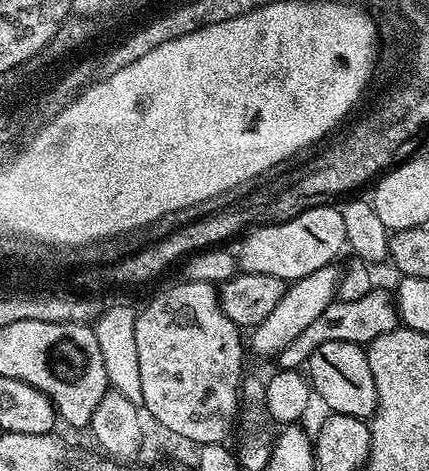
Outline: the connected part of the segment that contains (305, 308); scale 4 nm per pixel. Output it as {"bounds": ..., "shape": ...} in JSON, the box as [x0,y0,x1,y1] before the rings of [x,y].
{"bounds":[250,264,340,359],"shape":[[[332,264],[317,268],[317,272],[309,272],[309,276],[290,283],[277,308],[273,308],[273,312],[269,312],[269,316],[265,316],[265,320],[261,320],[261,324],[250,331],[250,353],[252,350],[263,358],[274,359],[286,346],[293,344],[293,340],[297,340],[297,336],[301,336],[301,332],[305,332],[305,328],[309,328],[309,324],[313,324],[313,320],[317,320],[317,316],[321,316],[321,312],[325,312],[325,308],[329,308],[329,304],[336,301],[340,273],[340,267]]]}

